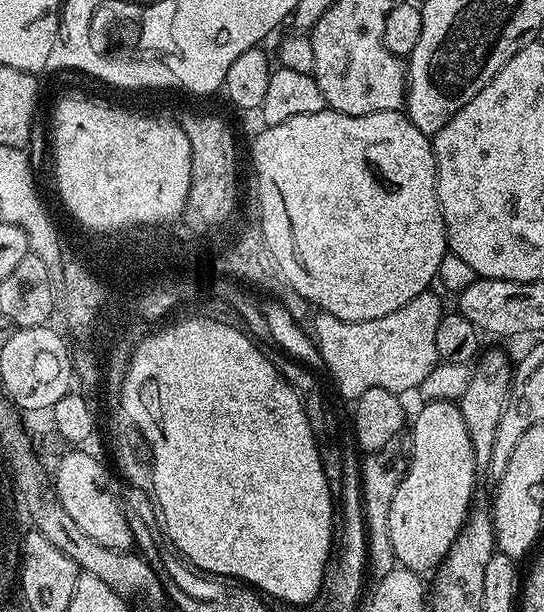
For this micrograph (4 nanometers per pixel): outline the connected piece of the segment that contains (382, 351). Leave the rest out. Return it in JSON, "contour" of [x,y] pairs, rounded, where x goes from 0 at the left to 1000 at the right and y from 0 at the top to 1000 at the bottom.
{"contour":[[[789,474],[765,482],[748,497],[704,520],[643,528],[586,508],[574,546],[619,637],[640,657],[676,636],[717,637],[728,645],[763,639],[776,619],[809,592],[800,564],[805,529],[816,515],[811,490]]]}

